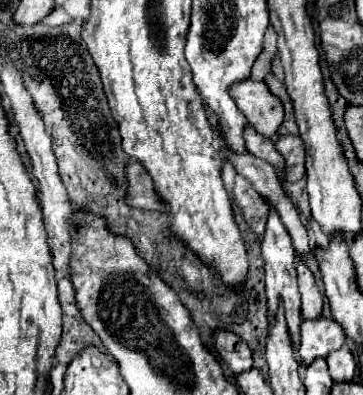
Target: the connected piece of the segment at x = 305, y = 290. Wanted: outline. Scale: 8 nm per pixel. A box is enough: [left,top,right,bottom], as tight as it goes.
[298,264,322,320]

